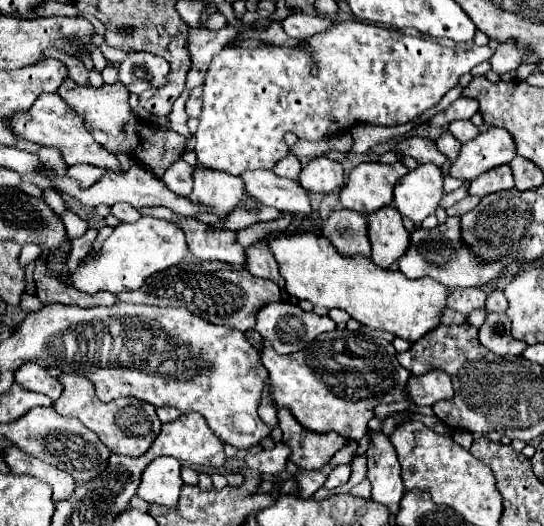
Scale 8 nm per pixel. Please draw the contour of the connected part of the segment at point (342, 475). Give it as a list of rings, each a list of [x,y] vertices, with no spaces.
[[[337,466],[337,468],[333,468],[333,472],[329,474],[329,478],[327,478],[327,482],[323,484],[323,488],[333,490],[333,488],[337,488],[337,486],[343,486],[343,484],[349,480],[349,474],[351,474],[351,468],[349,468],[349,466]]]

